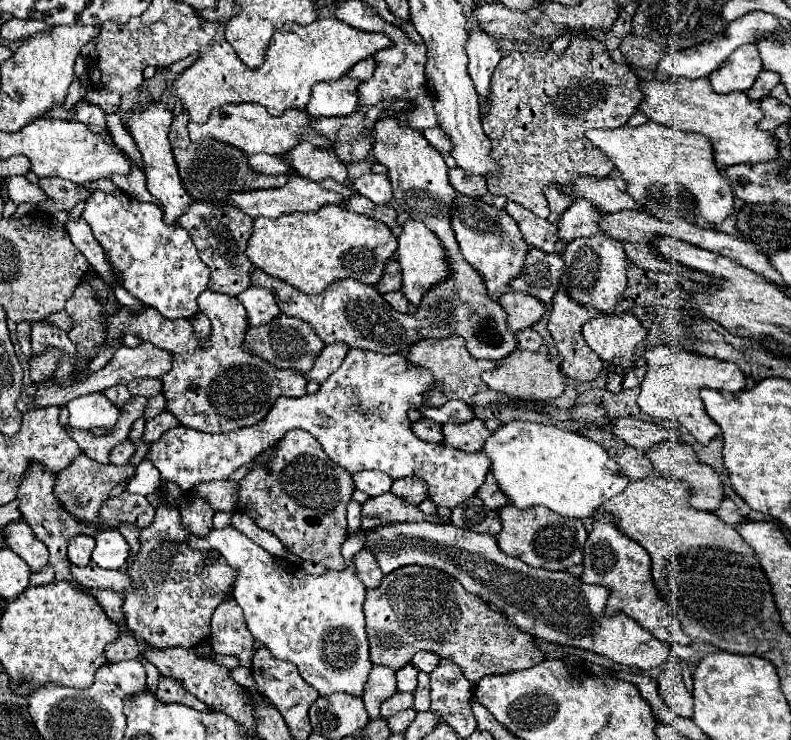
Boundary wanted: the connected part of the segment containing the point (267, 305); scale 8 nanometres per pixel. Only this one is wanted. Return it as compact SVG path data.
M251 285L237 299L243 303L243 307L247 311L249 325L265 325L279 315L279 307L269 289Z

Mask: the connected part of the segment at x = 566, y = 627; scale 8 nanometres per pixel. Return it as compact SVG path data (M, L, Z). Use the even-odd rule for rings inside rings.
M399 523L375 531L361 531L359 535L365 539L365 547L375 553L385 575L403 565L437 567L455 577L469 593L503 609L511 625L533 637L589 649L611 657L615 663L631 667L637 667L637 641L655 641L655 637L641 625L637 627L631 617L621 613L605 615L605 605L611 593L609 587L583 583L567 571L529 567L521 559L503 553L491 533L467 531L453 523Z

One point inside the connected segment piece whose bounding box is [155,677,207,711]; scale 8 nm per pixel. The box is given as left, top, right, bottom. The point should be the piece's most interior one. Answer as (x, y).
(169, 691)

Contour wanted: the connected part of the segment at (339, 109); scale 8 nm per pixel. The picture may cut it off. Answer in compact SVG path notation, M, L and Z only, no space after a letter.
M349 75L317 83L307 105L309 115L319 119L319 117L345 117L355 113L359 109L357 85L359 85L357 79Z

